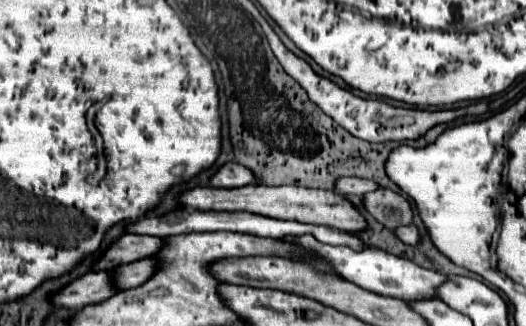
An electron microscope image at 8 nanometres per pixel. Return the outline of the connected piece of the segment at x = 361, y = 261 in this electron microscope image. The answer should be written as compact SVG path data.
M304 235L304 237L298 237L298 239L286 237L284 241L298 243L300 247L310 249L310 251L326 257L326 261L330 261L330 265L340 275L344 275L344 279L350 279L350 283L356 283L358 287L362 287L366 291L372 291L372 293L378 293L378 295L388 295L388 297L402 299L406 303L408 301L422 301L422 299L438 299L436 289L446 281L446 275L424 269L424 267L420 267L420 265L416 265L408 259L390 255L390 253L378 249L378 247L366 247L364 251L354 251L350 247L328 247L328 245L318 243L312 235Z

